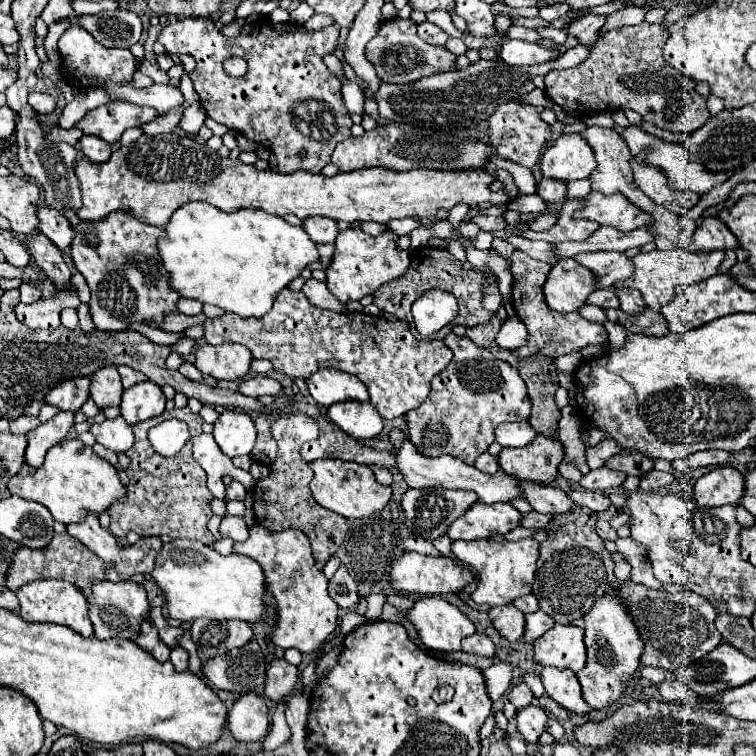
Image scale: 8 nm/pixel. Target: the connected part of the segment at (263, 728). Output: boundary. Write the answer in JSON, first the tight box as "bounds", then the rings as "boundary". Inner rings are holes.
{"bounds":[227,693,269,743],"boundary":[[[247,693],[239,697],[229,715],[227,715],[227,727],[235,741],[251,743],[251,741],[263,741],[267,735],[269,725],[269,709],[265,705],[265,699],[257,693]]]}

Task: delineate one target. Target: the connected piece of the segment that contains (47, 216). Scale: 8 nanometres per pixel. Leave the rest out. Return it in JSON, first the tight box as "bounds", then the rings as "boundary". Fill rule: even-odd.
{"bounds":[37,205,75,251],"boundary":[[[39,205],[37,217],[39,217],[39,231],[45,233],[59,249],[65,251],[75,237],[69,221],[49,205]]]}

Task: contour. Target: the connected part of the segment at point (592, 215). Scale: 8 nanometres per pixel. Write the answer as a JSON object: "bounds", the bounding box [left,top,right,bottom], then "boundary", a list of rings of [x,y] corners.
{"bounds":[575,191,651,231],"boundary":[[[591,191],[585,199],[585,207],[575,211],[575,217],[597,221],[599,225],[611,225],[619,231],[633,231],[641,225],[651,225],[651,217],[643,213],[637,205],[631,205],[623,193],[603,195],[599,191]]]}

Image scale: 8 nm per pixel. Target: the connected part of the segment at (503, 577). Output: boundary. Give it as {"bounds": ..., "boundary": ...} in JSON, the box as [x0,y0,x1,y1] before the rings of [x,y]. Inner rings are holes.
{"bounds":[453,537,539,605],"boundary":[[[533,537],[519,541],[493,541],[493,539],[475,539],[475,541],[453,541],[453,555],[465,565],[473,567],[479,573],[479,583],[471,599],[479,605],[507,605],[513,599],[531,593],[535,579],[537,559],[539,559],[539,541]]]}

